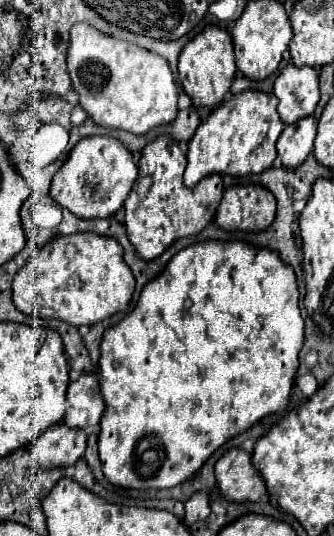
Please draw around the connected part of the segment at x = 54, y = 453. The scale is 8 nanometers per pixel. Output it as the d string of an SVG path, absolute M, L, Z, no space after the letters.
M55 423L28 445L27 450L41 467L67 467L81 459L85 445L87 433L83 429L71 429L65 423Z

